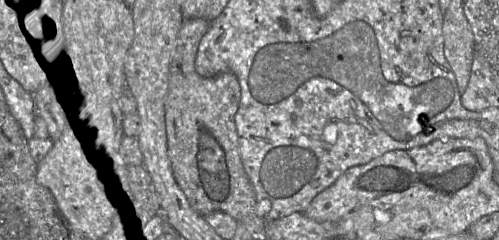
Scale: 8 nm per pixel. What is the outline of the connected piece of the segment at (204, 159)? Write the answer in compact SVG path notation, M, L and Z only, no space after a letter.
M193 18L183 21L171 55L169 87L165 101L165 123L168 154L175 179L184 192L190 206L206 217L213 212L224 212L237 221L249 215L256 215L256 194L245 172L235 125L235 114L240 104L240 85L230 72L213 77L202 77L195 71L195 58L201 38L210 27L210 21Z

